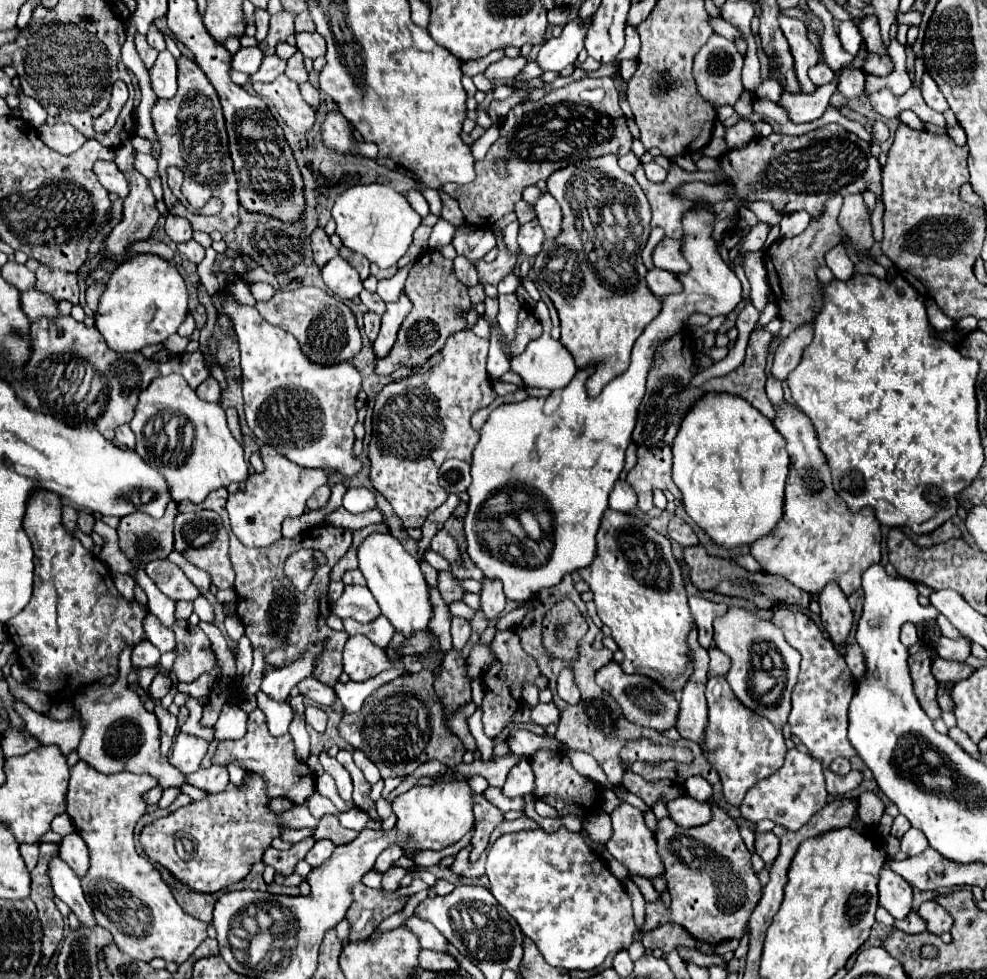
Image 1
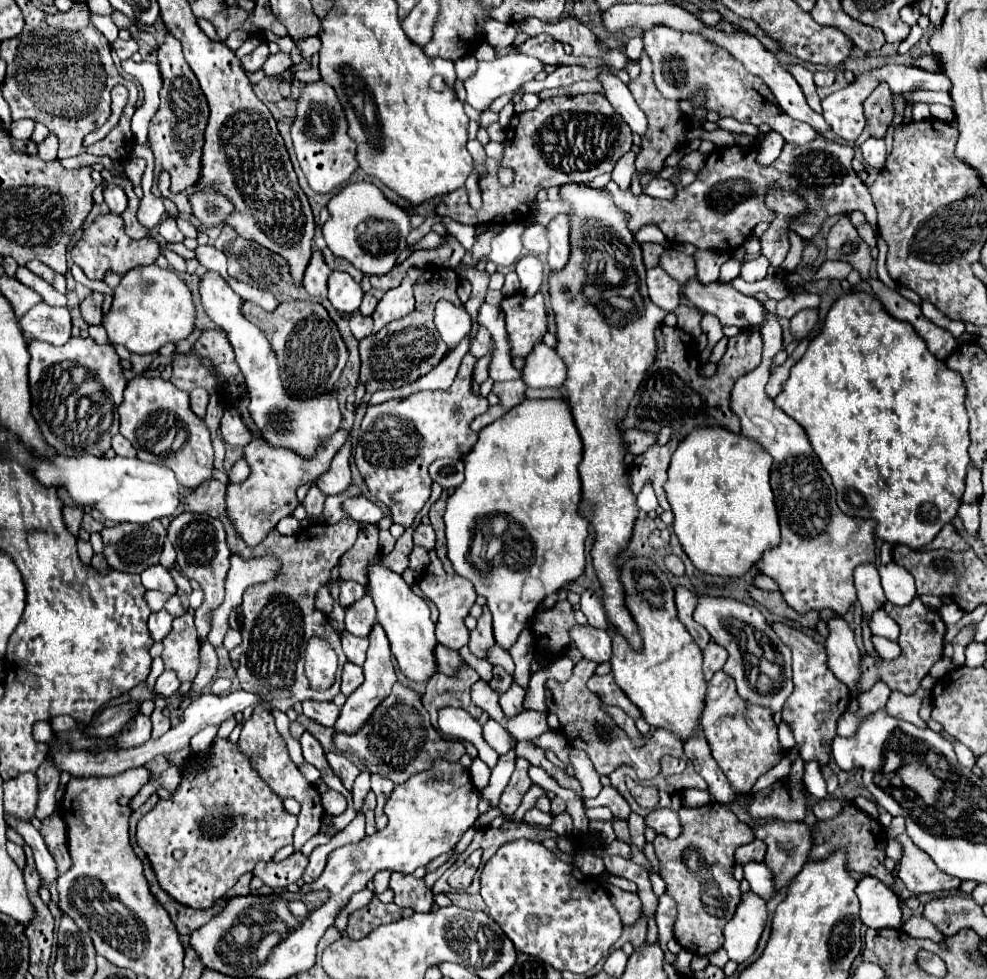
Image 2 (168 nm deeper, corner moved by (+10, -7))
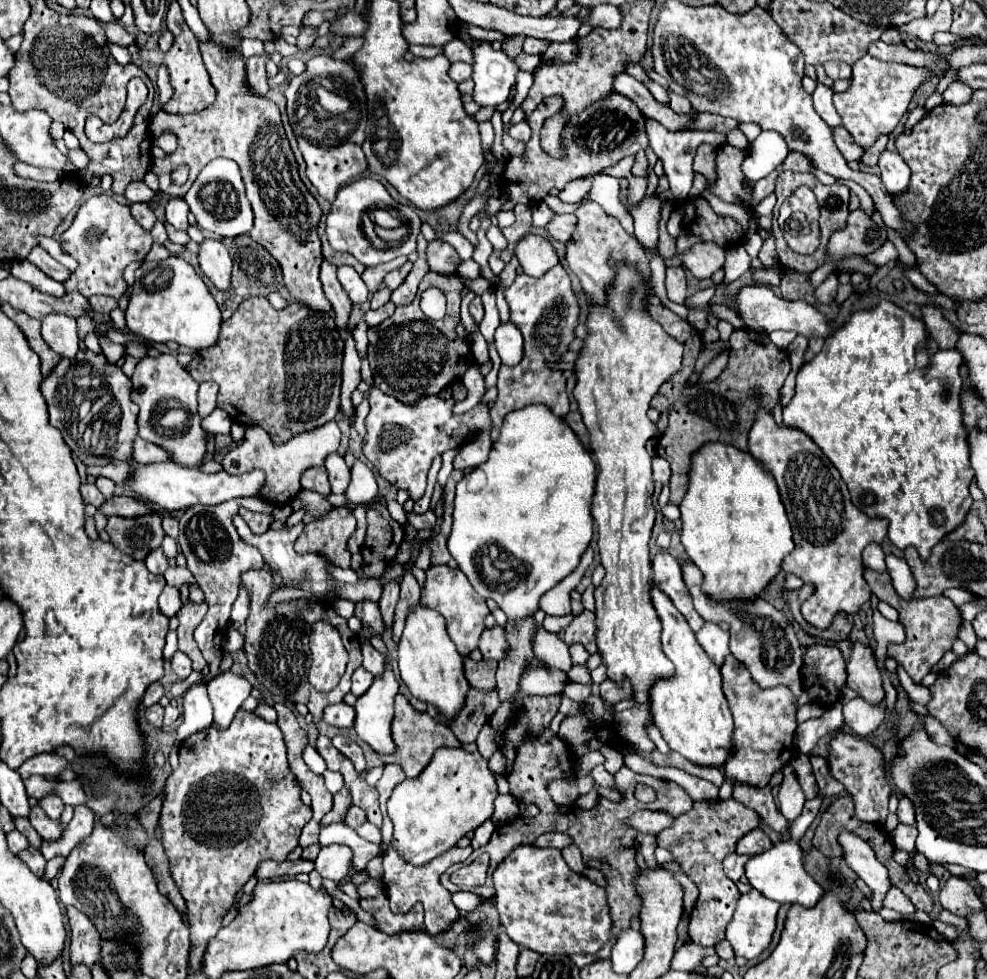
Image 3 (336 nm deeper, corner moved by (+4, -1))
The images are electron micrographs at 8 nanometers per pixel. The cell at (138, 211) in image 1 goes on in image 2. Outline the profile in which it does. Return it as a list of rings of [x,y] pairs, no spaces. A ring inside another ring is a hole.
[[[125,189],[127,197],[129,197],[129,205],[125,209],[125,213],[121,215],[125,219],[125,231],[133,237],[133,239],[143,239],[147,235],[147,229],[137,221],[135,213],[137,213],[137,207],[139,207],[139,197],[133,193],[133,189]]]

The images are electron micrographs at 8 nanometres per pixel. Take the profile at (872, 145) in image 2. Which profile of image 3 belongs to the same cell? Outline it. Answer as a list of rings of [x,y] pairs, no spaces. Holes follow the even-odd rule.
[[[883,151],[879,153],[879,171],[881,171],[881,181],[887,187],[889,193],[903,193],[909,185],[909,167],[901,159],[897,151]]]

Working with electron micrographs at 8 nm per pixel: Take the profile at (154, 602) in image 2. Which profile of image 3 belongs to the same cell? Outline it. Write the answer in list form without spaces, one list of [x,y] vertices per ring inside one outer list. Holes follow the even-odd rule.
[[[169,567],[167,571],[165,571],[165,581],[167,581],[167,585],[171,585],[171,587],[175,587],[177,591],[181,589],[181,587],[193,587],[193,585],[197,585],[195,583],[195,579],[193,579],[193,575],[185,569],[185,567]]]

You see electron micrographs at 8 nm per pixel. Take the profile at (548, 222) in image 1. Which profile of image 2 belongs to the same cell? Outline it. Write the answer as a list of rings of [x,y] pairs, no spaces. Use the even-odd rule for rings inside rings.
[[[557,215],[549,223],[551,249],[547,253],[547,261],[549,261],[553,271],[561,271],[569,261],[569,253],[571,253],[569,233],[571,233],[571,227],[569,227],[569,217],[567,215]]]

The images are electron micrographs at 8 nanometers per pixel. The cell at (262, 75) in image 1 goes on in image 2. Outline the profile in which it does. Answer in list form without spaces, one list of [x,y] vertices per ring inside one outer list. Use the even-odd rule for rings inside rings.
[[[279,51],[277,55],[269,55],[269,59],[267,59],[265,65],[263,65],[263,71],[265,71],[267,75],[281,75],[281,73],[285,73],[289,67],[293,67],[291,55]]]

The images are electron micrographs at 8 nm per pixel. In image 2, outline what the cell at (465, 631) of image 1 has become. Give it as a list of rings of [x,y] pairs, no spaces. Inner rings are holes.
[[[431,551],[431,565],[423,573],[423,577],[419,579],[419,587],[425,593],[425,597],[429,597],[439,609],[439,621],[437,621],[437,639],[439,639],[439,643],[441,645],[467,645],[469,631],[465,627],[465,617],[469,615],[469,609],[473,607],[473,603],[477,599],[473,585],[467,579],[459,577],[459,575],[447,575],[443,571],[441,561]]]

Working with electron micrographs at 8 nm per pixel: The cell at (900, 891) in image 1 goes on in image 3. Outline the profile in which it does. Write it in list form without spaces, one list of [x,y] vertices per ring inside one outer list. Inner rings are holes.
[[[843,831],[839,835],[839,843],[843,847],[843,859],[847,861],[847,865],[871,889],[871,895],[865,897],[865,899],[871,903],[873,911],[881,911],[883,909],[883,899],[885,899],[887,891],[891,889],[887,867],[877,861],[873,849],[861,837],[857,837],[855,833]]]

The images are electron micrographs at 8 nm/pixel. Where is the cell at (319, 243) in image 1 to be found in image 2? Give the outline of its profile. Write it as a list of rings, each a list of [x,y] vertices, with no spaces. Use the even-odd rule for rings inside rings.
[[[319,251],[313,253],[307,271],[305,271],[305,279],[303,279],[303,287],[309,295],[319,297],[319,299],[327,299],[327,279],[331,275],[331,269],[325,265],[323,257]]]

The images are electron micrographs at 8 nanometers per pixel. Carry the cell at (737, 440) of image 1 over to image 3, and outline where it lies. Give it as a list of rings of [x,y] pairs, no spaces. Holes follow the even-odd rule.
[[[707,443],[703,451],[691,455],[689,485],[683,501],[679,503],[679,511],[683,521],[681,543],[689,559],[703,573],[703,591],[717,601],[755,599],[777,575],[783,557],[789,555],[795,547],[793,531],[785,515],[775,479],[771,479],[771,473],[761,463],[757,463],[753,455],[749,455],[747,451],[739,451],[737,447],[731,447],[727,443]]]

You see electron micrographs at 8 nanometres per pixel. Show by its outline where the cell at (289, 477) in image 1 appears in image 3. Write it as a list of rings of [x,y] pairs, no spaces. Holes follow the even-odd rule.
[[[329,421],[323,427],[317,427],[313,431],[299,433],[283,445],[273,443],[271,437],[261,427],[247,427],[245,439],[225,455],[223,469],[231,471],[231,475],[243,475],[243,471],[261,469],[265,473],[265,483],[259,497],[265,501],[271,501],[273,505],[285,505],[285,503],[291,503],[301,491],[301,483],[299,483],[301,475],[311,467],[321,467],[325,457],[337,451],[339,439],[341,439],[341,431],[335,421]]]

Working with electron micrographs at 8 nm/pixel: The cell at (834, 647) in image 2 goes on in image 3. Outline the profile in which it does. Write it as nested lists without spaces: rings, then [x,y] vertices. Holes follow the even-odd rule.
[[[861,641],[851,645],[851,657],[847,661],[847,687],[857,691],[863,699],[867,699],[867,703],[879,703],[885,697],[873,651]]]

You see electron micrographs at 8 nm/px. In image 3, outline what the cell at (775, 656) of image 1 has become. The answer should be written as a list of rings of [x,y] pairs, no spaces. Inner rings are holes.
[[[693,563],[683,565],[683,579],[687,583],[689,593],[693,595],[693,605],[697,609],[697,613],[705,621],[729,623],[731,655],[749,669],[753,681],[759,687],[771,689],[771,687],[785,685],[791,689],[791,693],[795,697],[799,697],[803,693],[801,675],[799,675],[799,669],[803,663],[801,661],[803,651],[795,637],[791,621],[785,617],[783,611],[775,609],[773,605],[769,605],[763,599],[753,599],[751,603],[715,603],[713,599],[707,599],[707,595],[703,595],[703,575]]]

